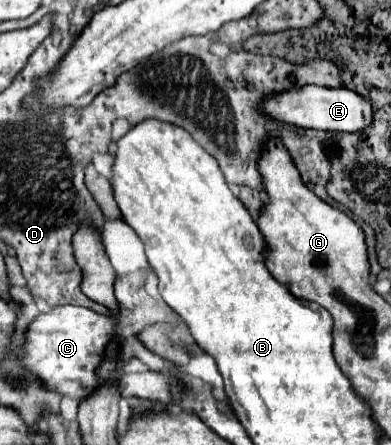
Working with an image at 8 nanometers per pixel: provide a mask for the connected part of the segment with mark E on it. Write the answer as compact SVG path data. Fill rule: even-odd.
M304 86L284 90L282 94L268 96L264 102L264 112L276 120L288 122L298 128L314 128L326 132L360 132L370 126L374 118L374 110L370 106L370 98L362 98L360 94L348 88L320 88L320 86Z

